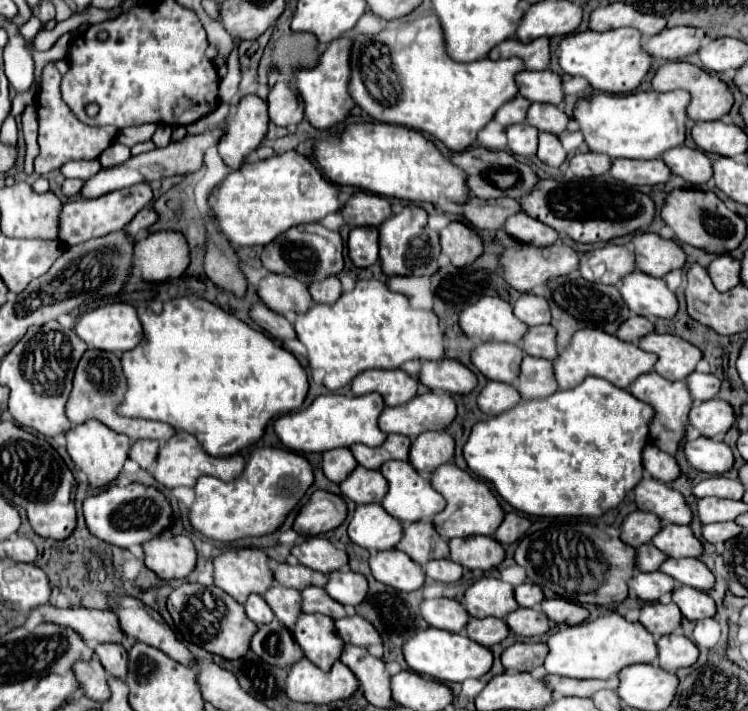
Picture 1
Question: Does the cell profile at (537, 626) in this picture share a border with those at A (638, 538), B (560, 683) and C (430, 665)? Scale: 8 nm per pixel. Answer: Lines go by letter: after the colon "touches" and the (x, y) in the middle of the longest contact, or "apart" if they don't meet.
A: apart
B: apart
C: apart

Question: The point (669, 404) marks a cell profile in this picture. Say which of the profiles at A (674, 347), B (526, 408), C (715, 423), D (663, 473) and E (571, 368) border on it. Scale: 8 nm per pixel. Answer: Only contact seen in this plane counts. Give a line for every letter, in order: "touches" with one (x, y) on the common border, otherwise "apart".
A: touches (667, 378)
B: touches (650, 406)
C: touches (689, 412)
D: touches (661, 450)
E: touches (639, 376)

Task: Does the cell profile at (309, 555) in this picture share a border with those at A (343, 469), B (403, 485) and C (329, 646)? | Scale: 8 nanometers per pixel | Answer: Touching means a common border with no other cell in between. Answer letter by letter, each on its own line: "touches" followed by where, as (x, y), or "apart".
A: apart
B: apart
C: apart

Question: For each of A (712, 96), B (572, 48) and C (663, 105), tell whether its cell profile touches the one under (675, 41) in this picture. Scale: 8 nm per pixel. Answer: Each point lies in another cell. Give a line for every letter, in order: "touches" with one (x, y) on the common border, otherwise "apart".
A: touches (674, 60)
B: touches (645, 48)
C: apart

